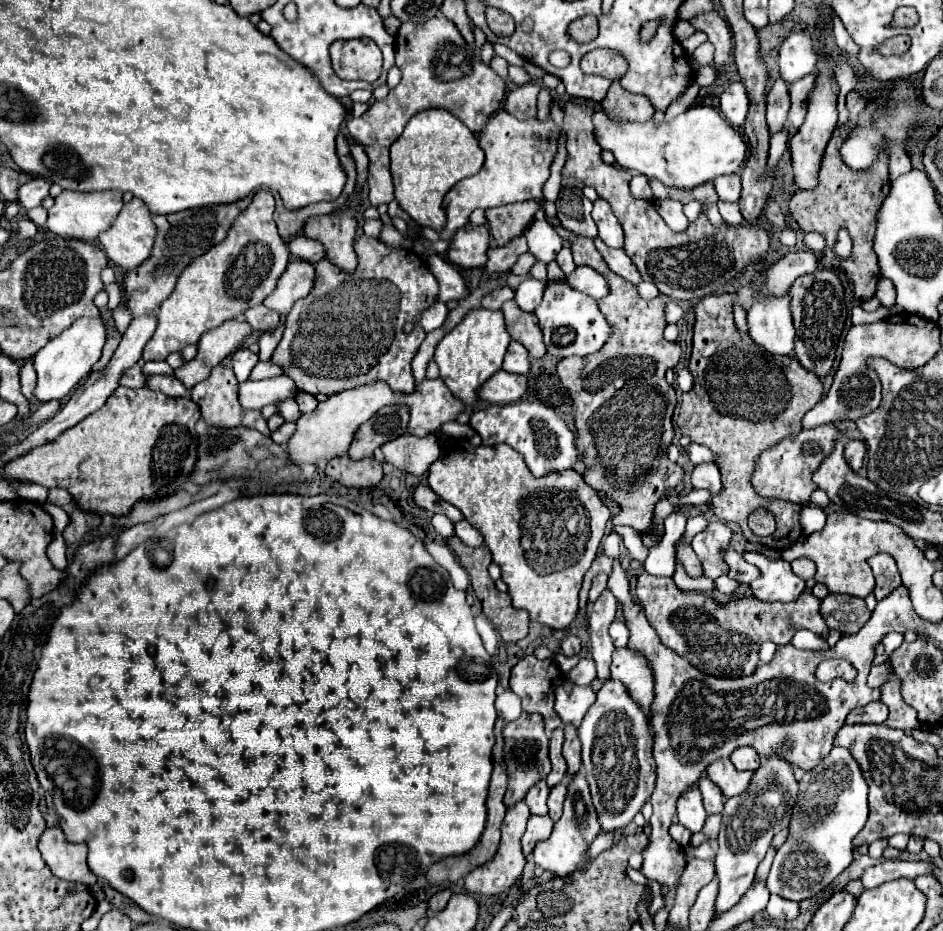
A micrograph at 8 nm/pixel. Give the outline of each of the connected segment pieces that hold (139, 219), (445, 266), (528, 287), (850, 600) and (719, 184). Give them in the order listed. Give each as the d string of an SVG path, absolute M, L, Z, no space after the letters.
M132 198L128 204L124 204L124 208L120 210L116 222L98 236L100 246L104 248L108 260L112 260L118 268L122 268L124 272L136 270L144 260L148 260L152 256L152 248L154 248L154 240L156 240L156 224L152 222L152 214L146 208L146 204L140 198Z
M432 254L428 258L428 266L432 274L436 276L439 284L439 294L437 301L452 302L452 300L464 300L468 296L468 288L462 274L452 266L448 260L440 258L438 254Z
M524 280L514 294L514 302L518 304L520 310L524 312L534 312L534 308L540 304L542 300L542 292L546 288L546 282L538 282L538 280Z
M828 594L820 604L820 614L830 630L856 634L870 618L866 602L848 594Z
M738 174L720 176L720 178L714 180L714 186L716 186L716 192L718 192L720 200L738 202L740 190L742 190L742 182L740 182L740 176L738 176Z

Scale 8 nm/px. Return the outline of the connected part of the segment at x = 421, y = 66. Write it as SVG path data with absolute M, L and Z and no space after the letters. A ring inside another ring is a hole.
M434 16L422 24L404 22L396 34L396 66L402 72L400 84L380 102L374 102L364 116L346 122L348 134L366 146L370 158L370 202L374 208L394 200L394 186L390 176L390 144L402 134L408 120L426 108L446 108L472 132L482 132L488 118L500 108L506 94L506 84L496 72L464 42L458 28L446 16Z

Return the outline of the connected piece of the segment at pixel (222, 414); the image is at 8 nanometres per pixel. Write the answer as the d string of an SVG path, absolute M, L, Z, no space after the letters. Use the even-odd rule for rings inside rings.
M226 364L214 366L210 376L192 388L192 400L200 406L202 418L210 426L220 426L220 428L248 426L248 428L256 428L258 432L262 432L266 436L270 434L266 418L258 410L246 410L246 408L240 406L240 402L238 402L238 380L236 380L232 368L228 368Z

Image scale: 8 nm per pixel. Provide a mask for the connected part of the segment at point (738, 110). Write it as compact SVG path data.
M732 82L720 96L720 112L734 126L740 128L744 124L748 112L748 94L742 82Z

